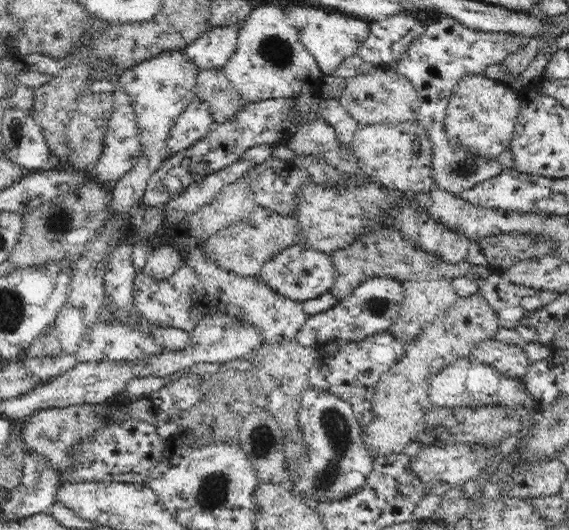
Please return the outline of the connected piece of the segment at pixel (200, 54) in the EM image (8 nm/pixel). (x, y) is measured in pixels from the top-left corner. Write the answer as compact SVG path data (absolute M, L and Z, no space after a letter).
M240 26L210 28L187 46L185 56L193 60L199 70L224 67L235 52Z

